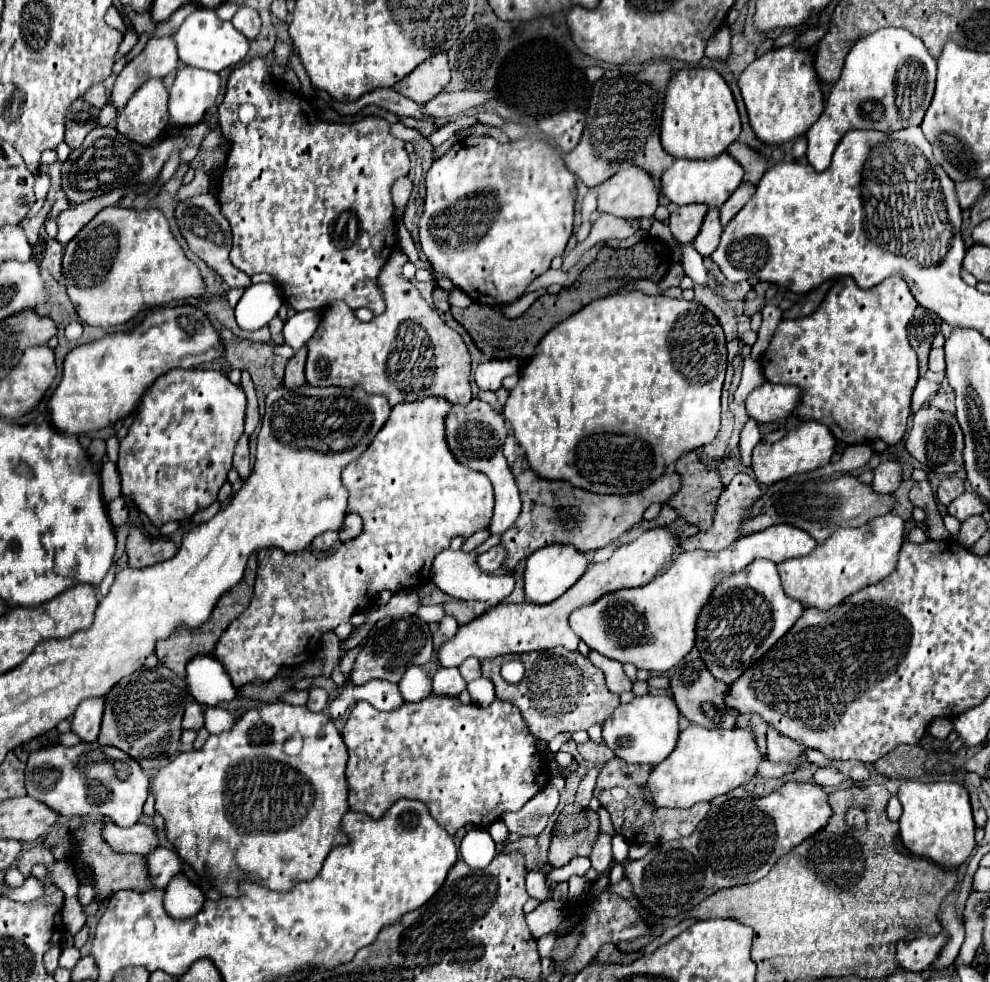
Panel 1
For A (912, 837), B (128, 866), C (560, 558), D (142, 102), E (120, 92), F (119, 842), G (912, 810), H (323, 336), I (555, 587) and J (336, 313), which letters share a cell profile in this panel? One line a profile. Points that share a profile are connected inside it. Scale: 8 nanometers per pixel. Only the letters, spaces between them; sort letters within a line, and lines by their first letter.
A G
B
C I
D
E
F
H J

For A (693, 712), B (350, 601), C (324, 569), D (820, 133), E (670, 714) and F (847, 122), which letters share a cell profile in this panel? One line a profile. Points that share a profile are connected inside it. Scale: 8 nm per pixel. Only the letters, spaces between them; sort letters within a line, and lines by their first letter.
A
B C
D F
E

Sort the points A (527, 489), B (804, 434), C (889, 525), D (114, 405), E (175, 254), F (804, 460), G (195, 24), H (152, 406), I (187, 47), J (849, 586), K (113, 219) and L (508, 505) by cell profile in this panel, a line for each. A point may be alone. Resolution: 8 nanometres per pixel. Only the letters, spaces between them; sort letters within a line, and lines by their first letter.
A
B F
C J
D
E K
G I
H
L

